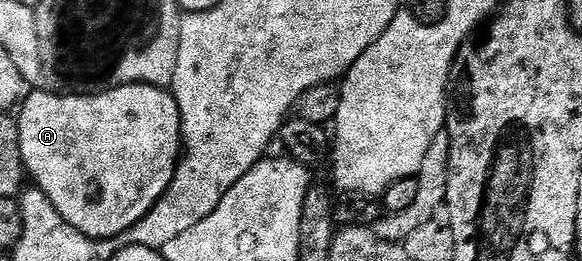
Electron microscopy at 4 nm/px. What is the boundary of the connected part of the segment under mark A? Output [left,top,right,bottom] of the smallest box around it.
[17,85,183,240]

